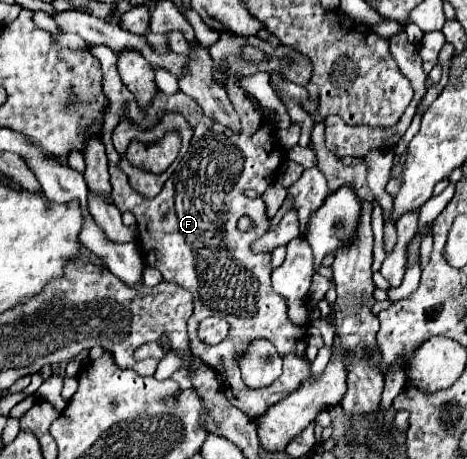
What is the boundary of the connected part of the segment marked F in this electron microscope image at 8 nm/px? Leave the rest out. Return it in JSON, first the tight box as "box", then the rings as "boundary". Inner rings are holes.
{"box":[91,33,311,419],"boundary":[[[223,33],[221,39],[209,47],[209,51],[217,69],[229,75],[227,93],[231,103],[235,105],[235,111],[239,113],[241,133],[235,135],[231,129],[207,119],[203,111],[199,111],[197,103],[193,99],[187,99],[187,95],[183,95],[181,91],[175,95],[159,93],[157,103],[163,105],[163,109],[167,111],[181,113],[195,133],[189,151],[185,153],[173,175],[167,179],[161,193],[153,199],[147,199],[131,189],[127,175],[117,167],[119,153],[111,143],[111,135],[123,117],[139,127],[147,127],[147,117],[143,117],[139,105],[135,103],[135,97],[123,85],[117,73],[115,53],[107,51],[107,47],[91,47],[91,53],[101,61],[103,89],[111,101],[105,115],[103,143],[107,147],[107,157],[111,167],[115,205],[121,213],[131,211],[137,217],[137,227],[141,233],[137,243],[143,251],[145,263],[149,267],[159,269],[165,281],[181,283],[181,287],[193,293],[195,311],[187,322],[191,352],[201,357],[203,361],[209,361],[211,367],[215,367],[215,371],[225,383],[227,399],[237,409],[241,409],[247,417],[257,419],[267,411],[269,405],[277,403],[279,399],[295,391],[299,383],[309,375],[309,361],[305,357],[307,327],[295,327],[289,321],[285,299],[281,295],[275,295],[275,291],[271,289],[271,263],[269,263],[271,255],[255,255],[249,247],[255,239],[259,239],[259,235],[263,235],[263,231],[267,231],[269,221],[265,217],[265,203],[261,195],[271,185],[273,181],[271,177],[275,177],[279,171],[283,149],[275,139],[275,129],[265,121],[265,113],[259,107],[259,101],[253,95],[249,95],[245,89],[241,89],[235,77],[255,74],[262,70],[262,66],[266,66],[268,73],[278,69],[283,79],[305,87],[311,79],[311,63],[305,55],[299,55],[290,47],[281,45],[275,48],[269,41],[263,41],[259,37],[237,37],[227,33]],[[247,45],[261,49],[269,60],[259,65],[252,65],[244,59],[231,59],[233,51],[241,51]],[[221,57],[227,57],[229,67],[221,67]],[[287,59],[295,59],[295,67],[287,68]],[[245,189],[257,191],[257,197],[247,199],[243,195]],[[243,215],[251,217],[253,221],[253,229],[247,233],[237,229],[237,221]],[[211,313],[227,313],[225,319],[231,327],[229,335],[219,345],[205,345],[203,341],[197,339],[199,321],[211,317]],[[255,339],[269,339],[275,345],[277,353],[283,357],[283,375],[273,385],[263,389],[249,389],[243,383],[237,365],[237,353],[241,353],[237,345],[251,343]]]}

